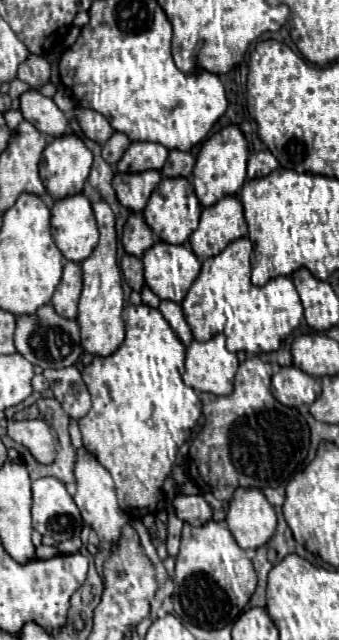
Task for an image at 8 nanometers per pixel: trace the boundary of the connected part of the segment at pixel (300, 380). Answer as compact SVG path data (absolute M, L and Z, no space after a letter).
M287 366L273 374L271 392L281 404L297 408L301 404L313 404L321 394L321 384L299 368Z

